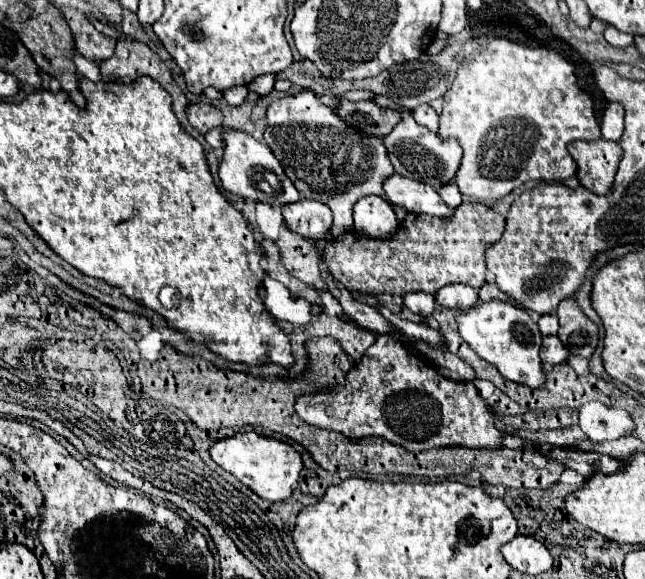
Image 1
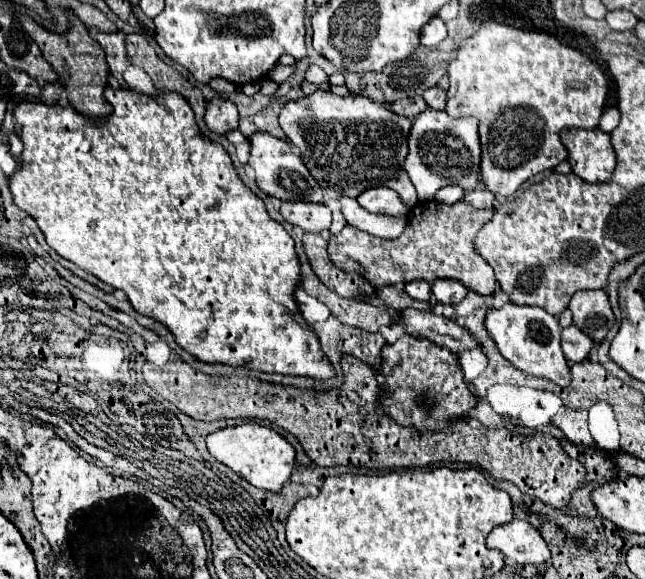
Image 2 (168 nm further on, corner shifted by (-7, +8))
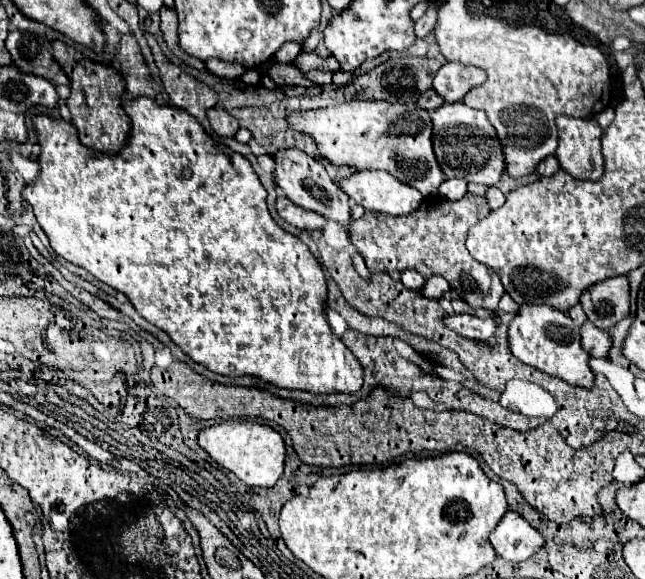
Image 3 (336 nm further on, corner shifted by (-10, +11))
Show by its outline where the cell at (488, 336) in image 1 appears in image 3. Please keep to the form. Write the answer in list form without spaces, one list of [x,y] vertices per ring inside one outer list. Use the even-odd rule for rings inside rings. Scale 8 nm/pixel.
[[[523,304],[519,308],[517,316],[509,324],[509,350],[515,358],[525,362],[527,366],[533,366],[549,376],[557,376],[571,386],[581,386],[581,388],[593,386],[593,372],[587,364],[589,356],[587,356],[587,352],[583,352],[583,348],[579,344],[579,326],[565,312],[559,312],[547,304]]]

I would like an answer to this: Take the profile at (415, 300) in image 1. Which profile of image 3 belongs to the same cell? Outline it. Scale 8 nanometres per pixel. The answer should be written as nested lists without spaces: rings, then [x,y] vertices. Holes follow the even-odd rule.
[[[405,270],[401,274],[401,282],[405,284],[405,288],[409,290],[423,290],[423,284],[425,284],[425,278],[421,274],[417,274],[415,270]]]

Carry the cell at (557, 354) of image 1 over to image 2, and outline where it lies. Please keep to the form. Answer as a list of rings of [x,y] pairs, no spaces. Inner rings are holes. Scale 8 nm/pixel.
[[[570,325],[562,331],[562,349],[570,361],[580,363],[588,359],[592,347],[594,347],[594,341],[588,335],[584,335],[576,325]]]

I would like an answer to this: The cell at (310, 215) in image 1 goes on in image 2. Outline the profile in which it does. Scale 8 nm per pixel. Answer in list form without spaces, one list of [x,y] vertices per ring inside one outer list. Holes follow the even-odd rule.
[[[282,203],[280,205],[280,213],[282,217],[296,227],[302,227],[304,231],[312,231],[312,233],[320,233],[324,229],[330,229],[330,209],[328,205],[320,205],[320,203]]]

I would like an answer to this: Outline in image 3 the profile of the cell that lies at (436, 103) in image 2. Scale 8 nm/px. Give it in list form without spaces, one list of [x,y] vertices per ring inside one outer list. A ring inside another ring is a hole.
[[[443,64],[433,78],[435,92],[443,102],[459,102],[475,84],[483,82],[483,72],[463,64]]]

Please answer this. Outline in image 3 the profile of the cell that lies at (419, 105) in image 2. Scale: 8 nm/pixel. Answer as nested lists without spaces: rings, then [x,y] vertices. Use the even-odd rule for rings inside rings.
[[[425,90],[425,92],[423,92],[423,94],[419,94],[419,98],[417,98],[417,106],[419,106],[419,108],[423,108],[423,110],[433,112],[435,108],[443,106],[443,100],[439,98],[439,94],[437,94],[437,92],[433,92],[433,90]]]

